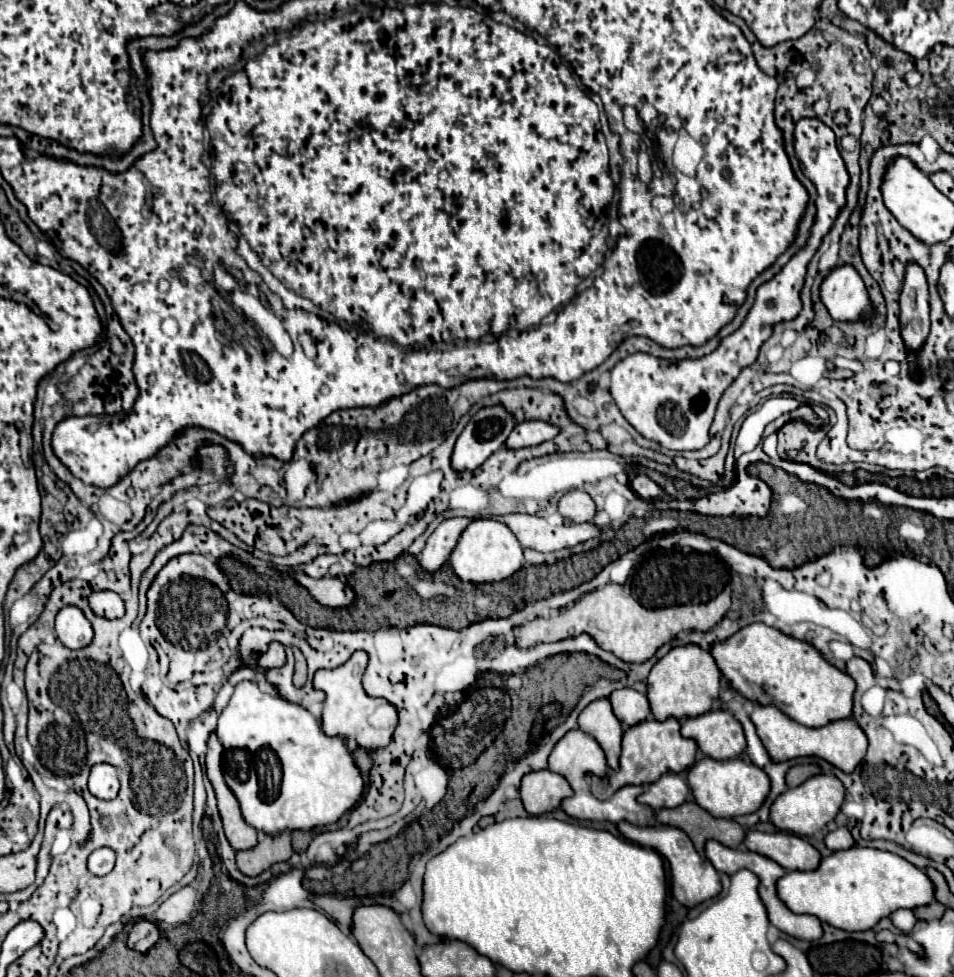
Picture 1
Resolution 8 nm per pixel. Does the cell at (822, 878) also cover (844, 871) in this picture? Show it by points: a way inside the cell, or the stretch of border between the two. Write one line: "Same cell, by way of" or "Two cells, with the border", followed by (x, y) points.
Same cell, by way of (833, 878)

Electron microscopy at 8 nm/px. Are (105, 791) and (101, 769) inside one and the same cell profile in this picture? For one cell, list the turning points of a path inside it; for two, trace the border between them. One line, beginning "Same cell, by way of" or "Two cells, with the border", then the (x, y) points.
Same cell, by way of (101, 780)

